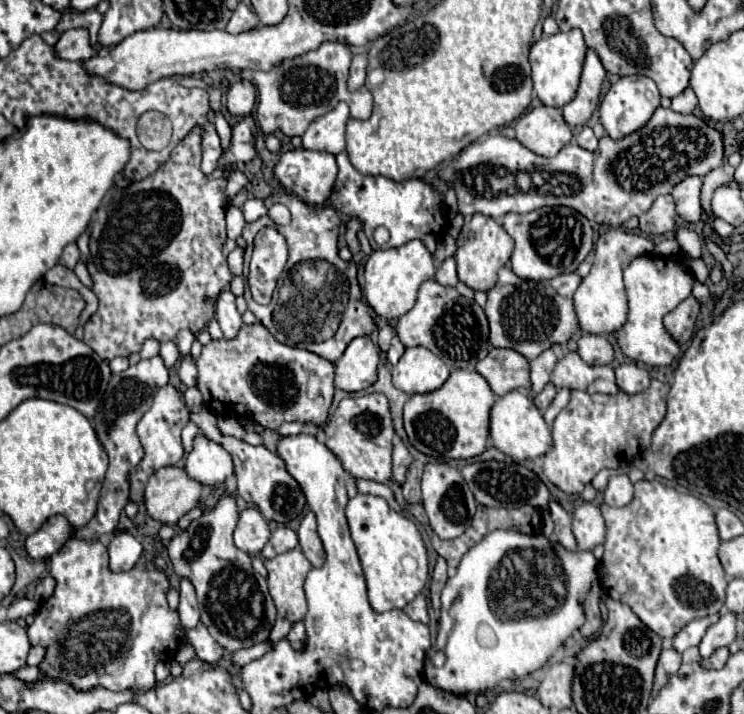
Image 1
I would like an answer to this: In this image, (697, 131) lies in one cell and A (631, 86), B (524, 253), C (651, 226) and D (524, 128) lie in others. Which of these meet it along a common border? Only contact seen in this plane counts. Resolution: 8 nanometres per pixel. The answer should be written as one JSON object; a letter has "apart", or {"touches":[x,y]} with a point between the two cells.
{"A":{"touches":[636,130]},"B":{"touches":[550,206]},"C":{"touches":[652,203]},"D":{"touches":[537,153]}}

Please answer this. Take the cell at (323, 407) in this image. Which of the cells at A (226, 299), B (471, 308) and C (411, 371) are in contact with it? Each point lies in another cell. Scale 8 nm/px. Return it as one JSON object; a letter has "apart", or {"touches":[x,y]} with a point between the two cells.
{"A":{"touches":[236,334]},"B":"apart","C":"apart"}

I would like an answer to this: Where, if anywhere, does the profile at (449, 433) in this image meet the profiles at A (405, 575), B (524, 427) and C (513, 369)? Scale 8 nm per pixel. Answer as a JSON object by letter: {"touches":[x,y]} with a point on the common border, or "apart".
{"A":"apart","B":{"touches":[489,421]},"C":{"touches":[487,383]}}

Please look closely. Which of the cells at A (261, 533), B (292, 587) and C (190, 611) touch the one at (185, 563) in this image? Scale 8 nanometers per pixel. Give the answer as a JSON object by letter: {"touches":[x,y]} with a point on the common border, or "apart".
{"A":{"touches":[233,536]},"B":{"touches":[271,596]},"C":{"touches":[195,594]}}

